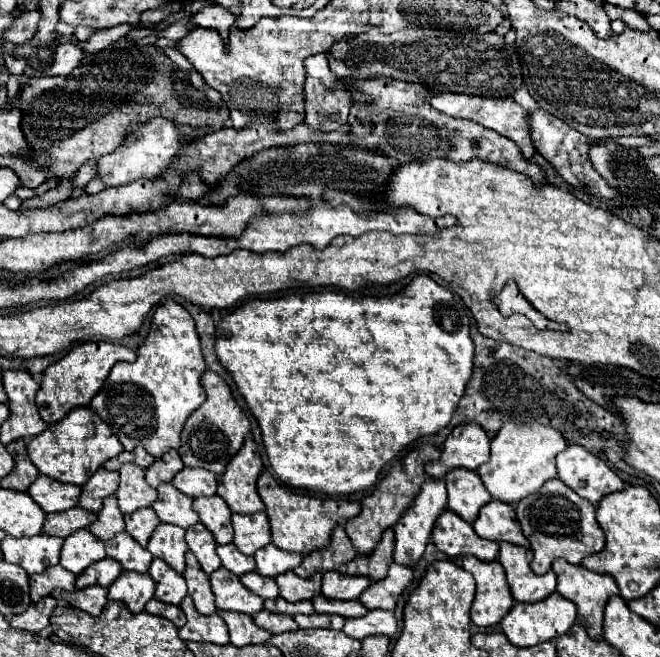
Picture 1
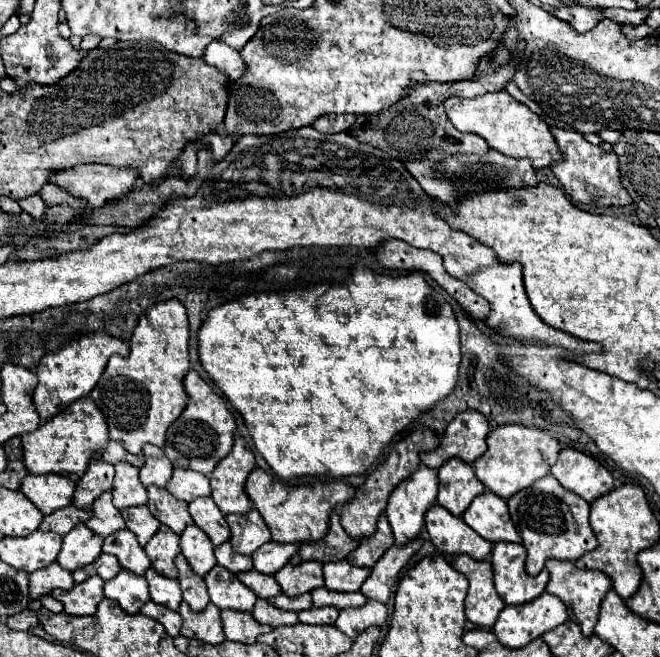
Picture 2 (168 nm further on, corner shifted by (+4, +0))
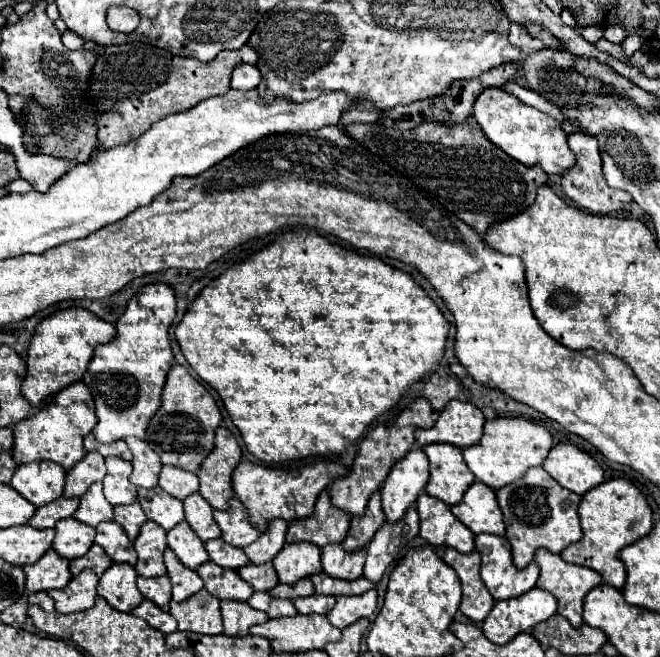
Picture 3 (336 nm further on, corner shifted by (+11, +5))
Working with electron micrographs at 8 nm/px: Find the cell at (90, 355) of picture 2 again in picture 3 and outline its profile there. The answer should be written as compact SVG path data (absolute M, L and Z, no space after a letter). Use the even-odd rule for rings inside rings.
M68 308L58 310L52 316L44 318L28 348L28 372L22 384L22 396L34 406L44 408L46 402L50 402L60 390L64 390L70 384L76 384L82 380L88 362L92 360L94 348L98 344L108 344L114 340L114 326L100 320L96 314L84 310L84 308Z

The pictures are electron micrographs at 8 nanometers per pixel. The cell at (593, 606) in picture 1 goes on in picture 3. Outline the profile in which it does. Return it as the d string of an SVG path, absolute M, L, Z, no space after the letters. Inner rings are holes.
M538 548L536 550L536 558L534 562L540 566L540 578L536 582L538 588L542 590L548 590L550 594L556 596L558 600L558 612L568 618L568 622L572 626L582 626L582 604L584 604L584 598L586 594L596 588L598 584L602 584L602 578L600 574L596 574L592 568L586 568L586 566L576 566L576 564L568 564L560 558L560 554L552 554L548 552L546 548Z

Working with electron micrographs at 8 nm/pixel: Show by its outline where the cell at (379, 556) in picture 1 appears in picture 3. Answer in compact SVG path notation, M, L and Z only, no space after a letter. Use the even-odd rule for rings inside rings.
M374 492L368 500L364 516L352 518L350 532L348 532L348 538L344 538L342 548L346 552L356 552L356 550L366 548L372 536L380 530L380 526L384 526L384 522L386 522L386 516L380 508L380 492Z

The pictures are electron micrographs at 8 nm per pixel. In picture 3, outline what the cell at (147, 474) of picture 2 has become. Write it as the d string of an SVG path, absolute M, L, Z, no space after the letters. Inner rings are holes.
M128 438L126 440L132 454L134 454L134 470L130 474L130 482L142 488L152 488L158 484L158 474L162 470L162 462L160 456L140 438Z

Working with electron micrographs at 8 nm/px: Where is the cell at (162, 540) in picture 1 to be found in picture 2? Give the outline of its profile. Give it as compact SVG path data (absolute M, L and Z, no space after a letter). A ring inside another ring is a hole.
M161 525L159 531L151 537L151 541L145 545L145 553L151 559L151 567L157 573L177 579L177 571L175 571L175 563L173 563L175 555L181 553L177 533L173 533L169 527Z

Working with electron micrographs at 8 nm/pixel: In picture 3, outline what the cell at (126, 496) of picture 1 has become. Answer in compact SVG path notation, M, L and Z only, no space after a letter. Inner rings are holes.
M106 458L106 478L104 478L104 496L112 506L132 504L136 500L136 486L130 484L128 476L132 464L122 458Z

